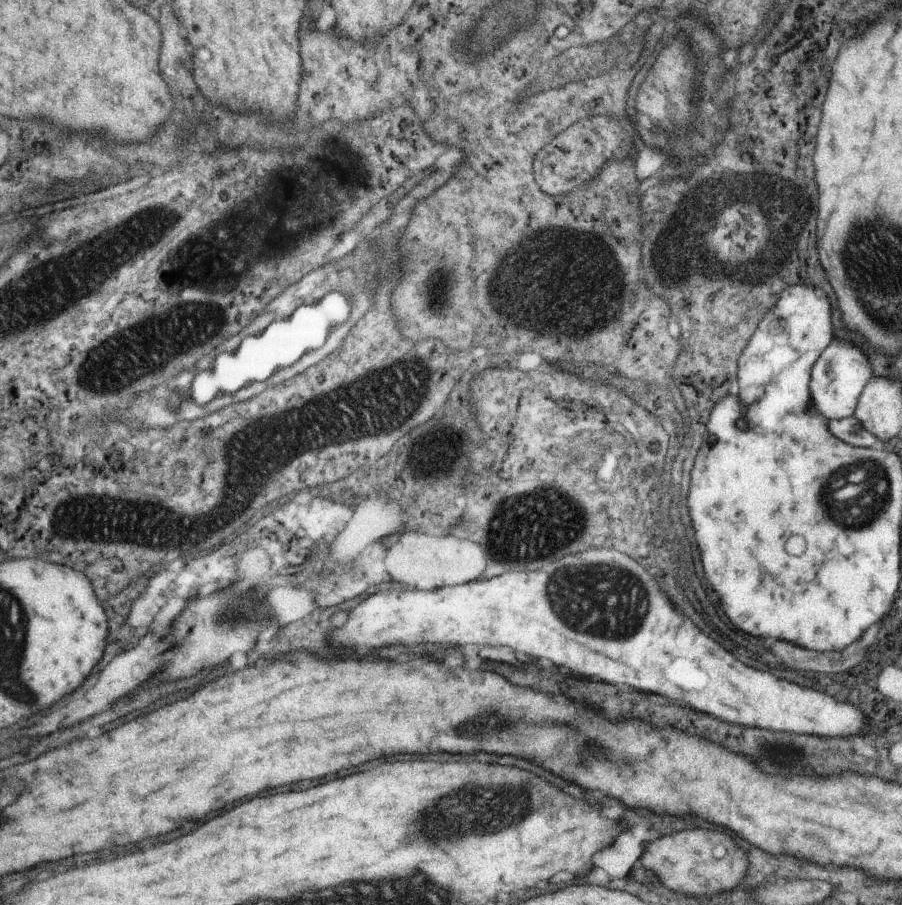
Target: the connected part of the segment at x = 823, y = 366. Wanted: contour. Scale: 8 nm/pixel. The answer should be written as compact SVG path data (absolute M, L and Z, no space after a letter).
M836 340L828 346L828 354L820 358L820 366L816 366L816 374L811 374L811 401L820 414L827 420L844 419L855 414L860 394L866 382L873 378L868 358L848 340Z

